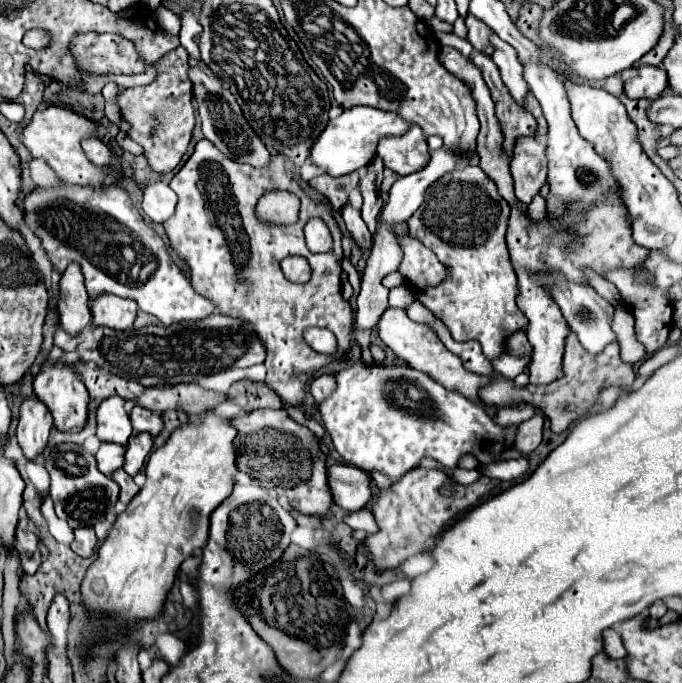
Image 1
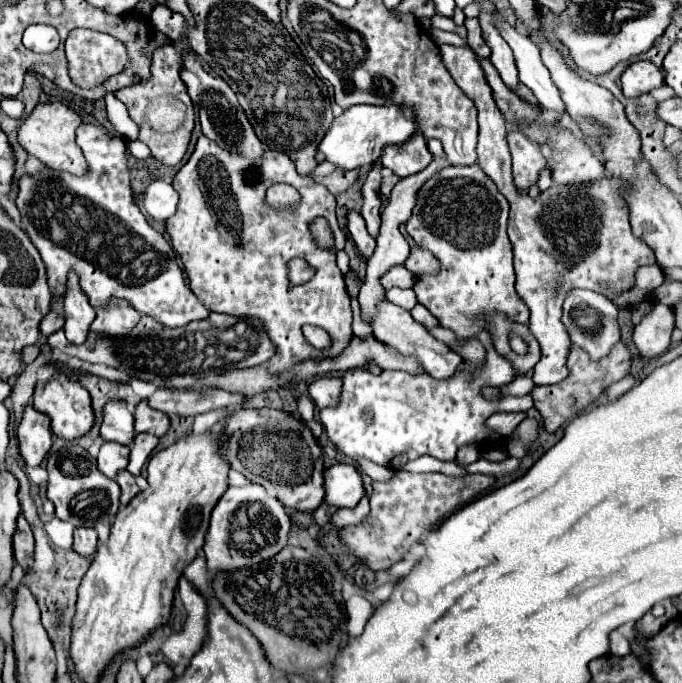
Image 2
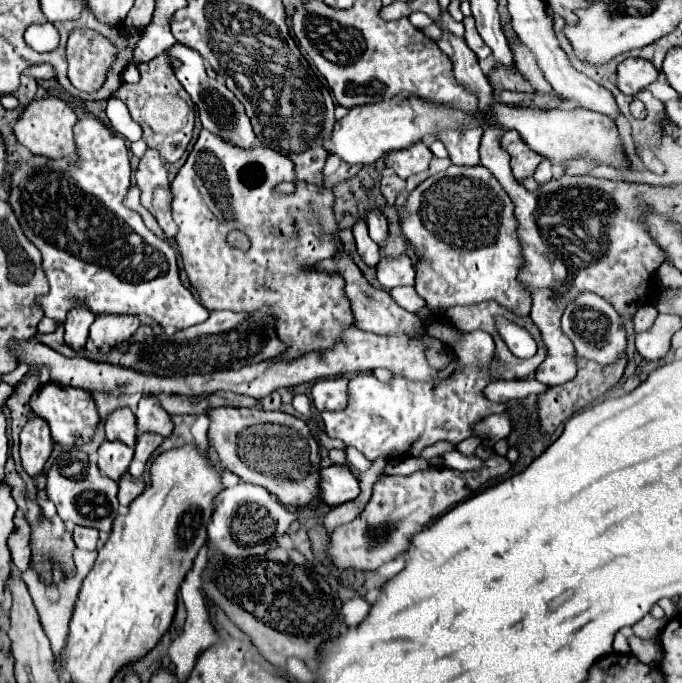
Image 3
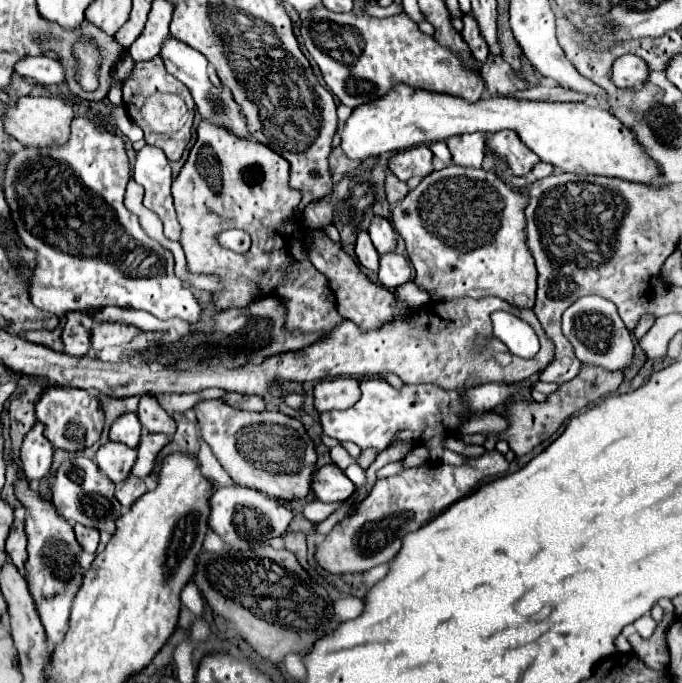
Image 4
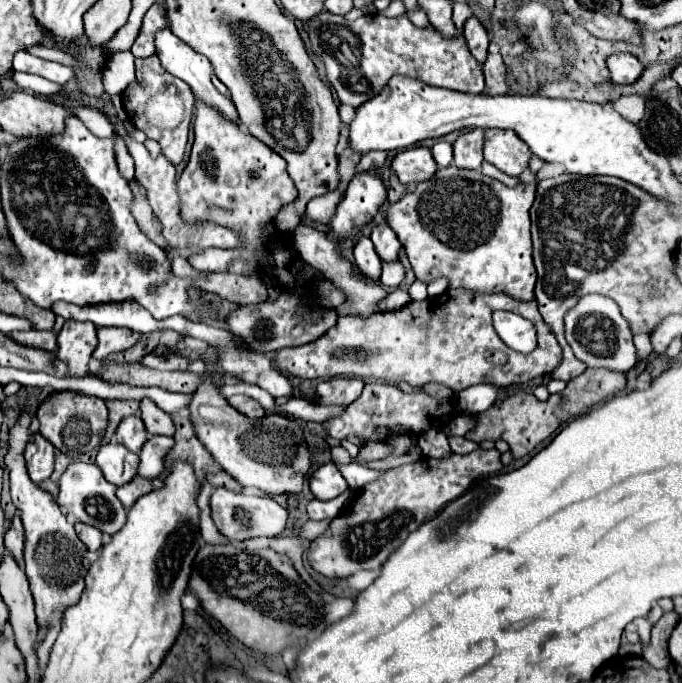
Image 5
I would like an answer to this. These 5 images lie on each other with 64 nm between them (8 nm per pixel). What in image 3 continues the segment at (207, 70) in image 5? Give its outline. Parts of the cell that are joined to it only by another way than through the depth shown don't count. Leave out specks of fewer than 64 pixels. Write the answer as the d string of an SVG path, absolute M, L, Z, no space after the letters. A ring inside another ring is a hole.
M178 42L172 48L168 48L168 56L170 56L170 64L174 68L174 74L176 74L178 82L186 88L192 102L196 102L202 126L210 128L210 132L222 134L226 140L230 140L230 142L234 142L242 148L252 148L258 138L252 132L252 126L250 126L250 120L244 112L242 102L238 102L232 96L232 92L226 88L226 84L222 84L222 80L210 80L208 78L204 58L196 50L190 50L190 48L186 48L184 44L178 44Z

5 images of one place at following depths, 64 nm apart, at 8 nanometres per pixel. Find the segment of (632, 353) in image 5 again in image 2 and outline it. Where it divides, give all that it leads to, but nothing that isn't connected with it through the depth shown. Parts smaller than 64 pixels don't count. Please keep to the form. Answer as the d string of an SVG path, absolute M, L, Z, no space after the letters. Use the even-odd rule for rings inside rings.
M574 290L564 300L564 328L578 348L590 354L592 360L602 360L610 354L610 350L620 342L620 326L618 326L618 308L602 294L592 290Z

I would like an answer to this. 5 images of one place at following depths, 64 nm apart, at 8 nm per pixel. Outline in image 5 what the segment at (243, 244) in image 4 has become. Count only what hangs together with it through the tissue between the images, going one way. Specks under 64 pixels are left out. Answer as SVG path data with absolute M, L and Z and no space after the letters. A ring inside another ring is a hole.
M126 120L124 128L126 128L128 152L130 152L130 156L136 162L136 182L146 188L148 202L152 206L154 218L162 226L160 234L166 240L168 250L176 250L178 256L188 260L192 254L196 254L196 252L200 252L204 248L210 248L210 246L216 246L216 248L236 248L240 244L240 238L238 238L238 234L230 232L228 228L218 226L214 222L194 222L194 224L188 224L182 218L182 214L180 214L180 198L178 198L178 190L176 190L176 168L174 168L174 164L170 164L162 154L158 158L150 158L146 146L132 138L132 128L134 128L132 122Z

